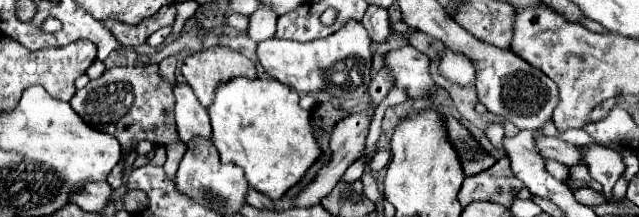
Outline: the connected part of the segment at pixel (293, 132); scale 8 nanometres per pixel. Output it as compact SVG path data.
M228 79L218 85L214 103L208 107L212 121L212 143L222 163L236 163L244 169L250 187L280 199L306 169L318 159L320 145L312 135L310 115L300 109L298 93L276 79Z

